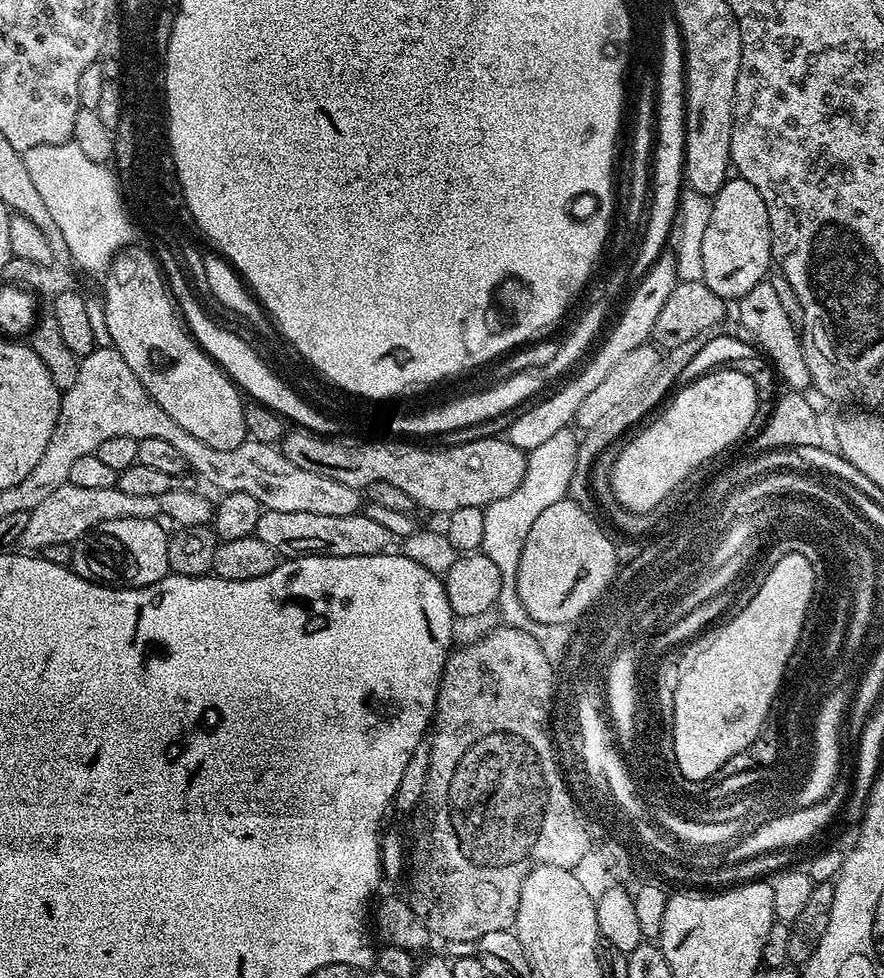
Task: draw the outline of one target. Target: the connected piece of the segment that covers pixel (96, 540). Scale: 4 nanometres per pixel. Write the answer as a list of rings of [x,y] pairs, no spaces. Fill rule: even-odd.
[[[114,518],[94,526],[81,540],[72,545],[73,572],[87,580],[107,582],[112,586],[141,588],[169,575],[168,537],[159,519]]]

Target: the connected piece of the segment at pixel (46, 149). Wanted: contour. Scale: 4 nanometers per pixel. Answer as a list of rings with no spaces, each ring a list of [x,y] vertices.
[[[73,142],[55,144],[54,146],[34,146],[29,152],[23,153],[23,157],[26,162],[26,170],[30,170],[30,178],[34,180],[35,189],[38,190],[38,194],[42,194],[42,202],[46,202],[46,207],[50,210],[50,215],[54,218],[54,222],[58,222],[58,230],[62,230],[62,238],[66,238],[66,246],[72,255],[72,264],[75,265],[75,267],[80,267],[84,272],[103,273],[108,265],[116,259],[116,255],[123,249],[129,247],[131,240],[128,239],[132,236],[132,230],[134,231],[134,224],[130,219],[128,209],[125,207],[121,187],[117,183],[113,169],[105,166],[103,163],[91,161],[90,158],[86,158],[85,154],[82,154],[82,151],[80,151],[78,146]]]

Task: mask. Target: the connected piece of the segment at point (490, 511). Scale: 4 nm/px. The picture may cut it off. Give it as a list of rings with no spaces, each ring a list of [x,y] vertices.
[[[569,427],[558,430],[548,441],[527,453],[526,474],[517,490],[487,505],[483,516],[483,534],[480,550],[498,567],[502,580],[507,587],[517,584],[518,562],[521,560],[522,546],[526,534],[543,510],[567,497],[570,478],[573,477],[577,462],[579,437]]]

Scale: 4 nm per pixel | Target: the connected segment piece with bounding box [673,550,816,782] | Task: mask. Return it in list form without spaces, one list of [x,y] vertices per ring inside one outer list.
[[[789,550],[785,556],[778,562],[778,566],[774,566],[774,570],[770,570],[770,574],[766,574],[766,578],[751,593],[752,597],[744,604],[744,609],[737,616],[729,618],[725,624],[717,623],[707,634],[701,635],[698,642],[700,645],[692,652],[692,657],[685,662],[680,668],[680,677],[675,677],[675,689],[673,702],[673,742],[674,754],[677,755],[678,768],[686,779],[696,781],[711,781],[711,776],[723,766],[727,760],[732,760],[736,755],[747,753],[748,747],[754,742],[755,738],[765,728],[765,723],[769,713],[773,711],[774,701],[777,699],[778,693],[782,688],[782,681],[785,679],[785,672],[788,669],[789,657],[799,642],[799,636],[802,634],[804,619],[807,616],[807,610],[813,602],[815,594],[816,582],[814,567],[807,561],[806,557],[796,550]]]

